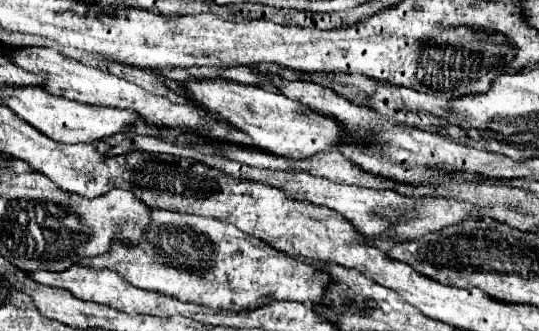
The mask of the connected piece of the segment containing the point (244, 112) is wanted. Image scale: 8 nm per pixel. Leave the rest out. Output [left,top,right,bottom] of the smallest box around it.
[185,78,343,160]

